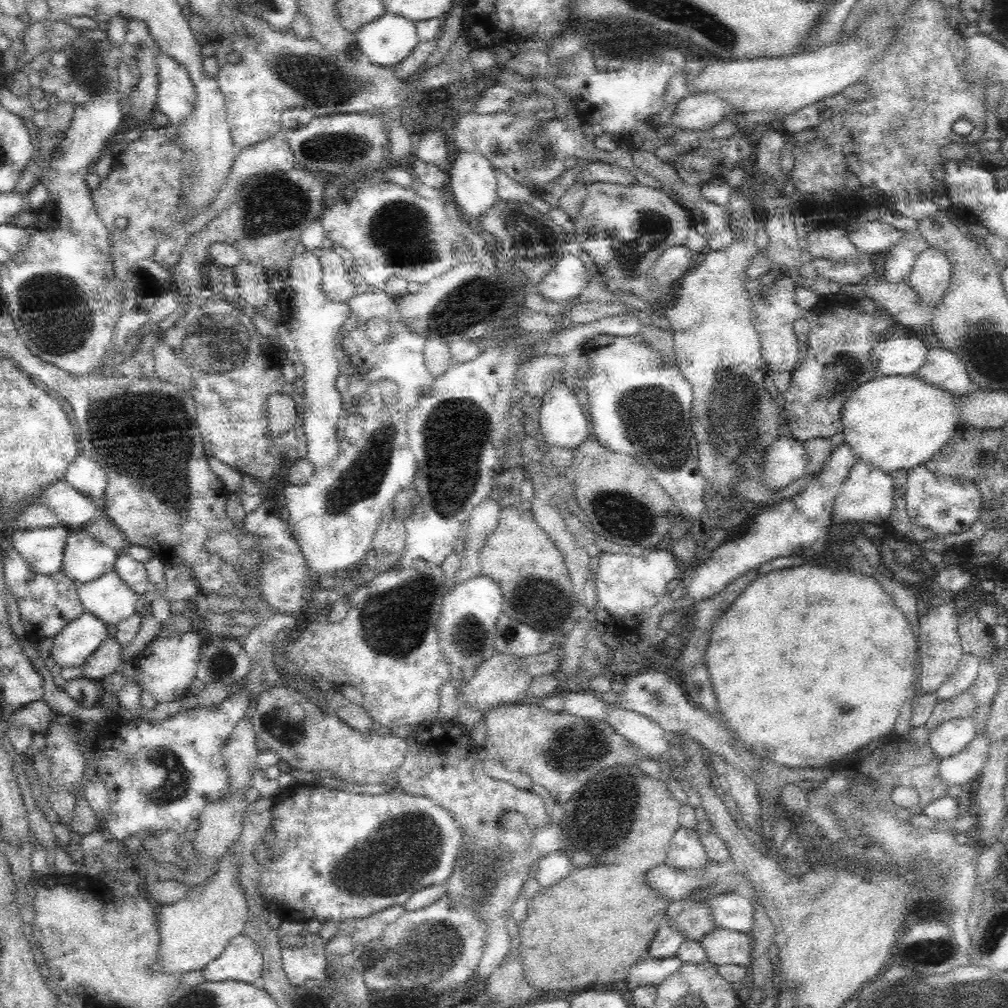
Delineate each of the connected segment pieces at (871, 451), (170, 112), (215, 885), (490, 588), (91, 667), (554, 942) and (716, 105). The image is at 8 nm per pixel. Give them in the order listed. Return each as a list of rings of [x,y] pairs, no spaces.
[[[879,376],[853,390],[842,406],[844,443],[859,460],[892,473],[926,464],[960,424],[957,400],[916,376]]]
[[[160,52],[156,111],[164,112],[169,122],[182,124],[193,114],[198,102],[196,85],[184,65]]]
[[[228,853],[222,858],[219,870],[206,885],[190,891],[188,897],[179,902],[159,907],[157,918],[161,939],[158,961],[164,973],[182,976],[191,971],[202,971],[218,959],[235,936],[242,934],[250,914],[239,884],[238,866],[232,856]]]
[[[480,575],[461,583],[452,584],[451,589],[443,596],[436,633],[438,646],[446,662],[458,666],[461,670],[478,668],[484,660],[497,653],[494,646],[494,633],[497,620],[503,610],[503,594],[498,584],[489,576]]]
[[[108,636],[79,667],[84,678],[100,682],[112,672],[116,672],[122,661],[121,645],[114,636]]]
[[[592,866],[592,868],[578,868],[572,870],[568,876],[559,884],[551,888],[540,889],[532,899],[527,902],[527,917],[526,920],[519,924],[519,935],[516,936],[519,941],[517,950],[520,952],[520,961],[522,961],[522,969],[526,980],[535,989],[544,990],[544,992],[576,992],[576,990],[598,990],[598,988],[605,989],[604,986],[614,984],[614,982],[622,982],[626,980],[630,968],[643,958],[655,937],[656,931],[663,924],[669,904],[674,901],[666,900],[660,896],[656,890],[650,890],[644,882],[644,874],[642,872],[628,872],[622,866]]]
[[[689,93],[677,103],[670,122],[679,130],[698,130],[713,128],[724,120],[731,104],[717,94]]]

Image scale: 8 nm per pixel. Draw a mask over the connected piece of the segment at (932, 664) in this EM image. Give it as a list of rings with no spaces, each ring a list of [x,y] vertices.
[[[942,603],[942,605],[928,608],[924,614],[920,612],[920,630],[917,639],[917,646],[921,652],[921,668],[919,675],[920,688],[922,693],[935,692],[937,688],[948,680],[951,674],[958,670],[960,660],[965,652],[959,642],[958,617],[962,609],[954,603]]]

